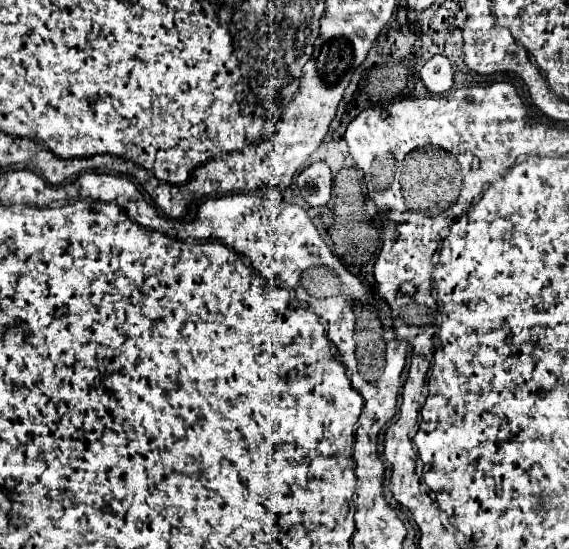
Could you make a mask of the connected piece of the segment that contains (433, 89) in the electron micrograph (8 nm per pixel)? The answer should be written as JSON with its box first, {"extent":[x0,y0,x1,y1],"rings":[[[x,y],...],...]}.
{"extent":[420,55,452,95],"rings":[[[434,55],[430,61],[424,63],[420,71],[420,81],[426,85],[426,89],[434,95],[442,95],[452,87],[452,71],[450,61],[444,55]]]}

